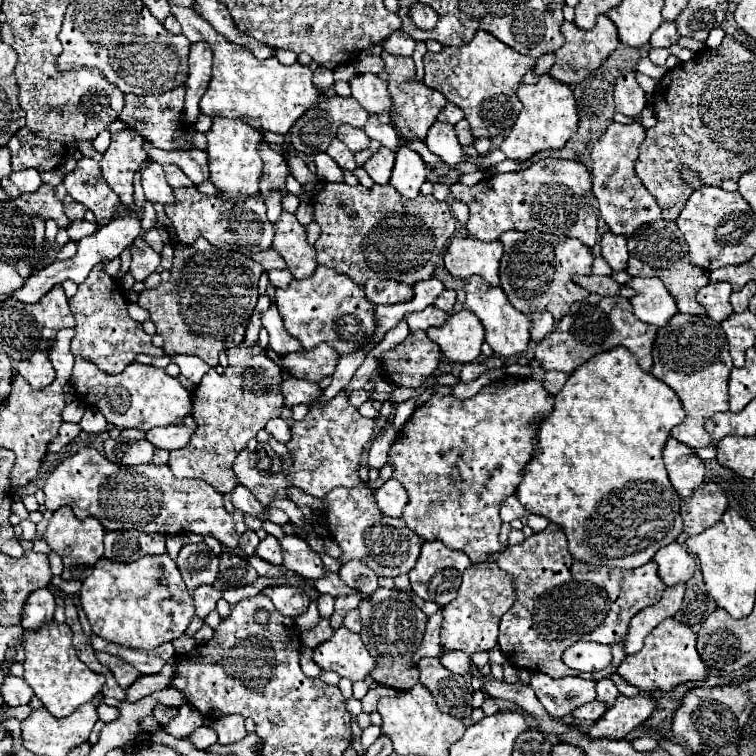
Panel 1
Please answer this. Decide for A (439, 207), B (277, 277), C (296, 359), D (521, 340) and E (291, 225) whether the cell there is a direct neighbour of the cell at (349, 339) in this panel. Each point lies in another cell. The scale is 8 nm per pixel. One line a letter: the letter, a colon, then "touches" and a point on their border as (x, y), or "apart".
A: touches (342, 273)
B: touches (287, 286)
C: touches (327, 345)
D: apart
E: touches (307, 277)

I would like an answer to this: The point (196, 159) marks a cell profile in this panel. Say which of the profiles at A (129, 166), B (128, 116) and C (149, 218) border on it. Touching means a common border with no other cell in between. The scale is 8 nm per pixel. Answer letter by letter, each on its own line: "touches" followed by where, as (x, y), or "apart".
A: touches (145, 151)
B: touches (168, 151)
C: apart

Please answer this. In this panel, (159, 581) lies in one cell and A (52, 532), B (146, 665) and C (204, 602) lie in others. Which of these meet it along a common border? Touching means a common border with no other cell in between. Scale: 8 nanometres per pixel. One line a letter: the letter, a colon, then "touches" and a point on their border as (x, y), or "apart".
A: touches (92, 569)
B: touches (130, 647)
C: touches (193, 604)

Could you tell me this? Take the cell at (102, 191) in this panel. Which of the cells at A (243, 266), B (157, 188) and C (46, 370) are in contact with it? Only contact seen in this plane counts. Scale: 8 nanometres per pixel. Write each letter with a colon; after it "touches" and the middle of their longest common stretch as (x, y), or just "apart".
A: apart
B: apart
C: apart

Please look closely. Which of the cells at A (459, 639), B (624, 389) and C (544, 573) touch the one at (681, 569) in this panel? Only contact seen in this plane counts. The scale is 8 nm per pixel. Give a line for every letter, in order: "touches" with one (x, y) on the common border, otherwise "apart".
A: apart
B: touches (662, 547)
C: touches (658, 573)

